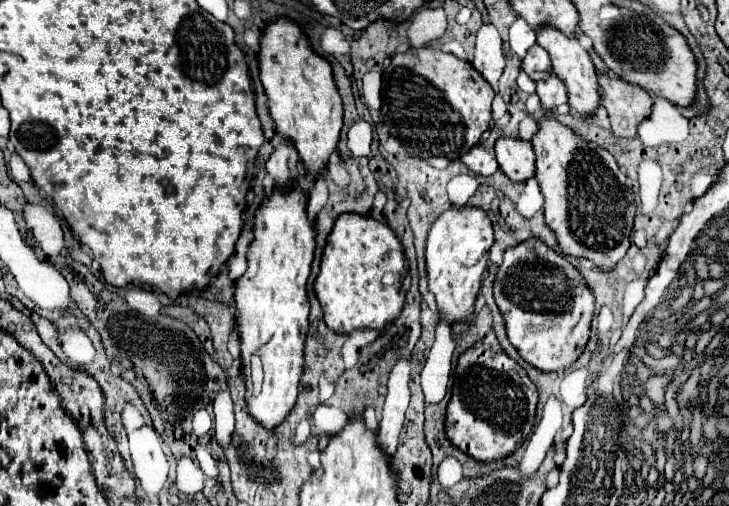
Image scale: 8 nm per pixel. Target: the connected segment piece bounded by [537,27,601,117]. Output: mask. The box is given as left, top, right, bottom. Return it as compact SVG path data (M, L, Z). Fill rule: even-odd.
M543 27L537 31L537 43L549 53L549 57L553 61L553 73L565 83L571 111L579 113L581 117L593 117L595 109L601 105L599 83L597 83L597 75L595 75L595 67L591 63L591 57L579 45L579 39L577 37L565 37L555 27Z

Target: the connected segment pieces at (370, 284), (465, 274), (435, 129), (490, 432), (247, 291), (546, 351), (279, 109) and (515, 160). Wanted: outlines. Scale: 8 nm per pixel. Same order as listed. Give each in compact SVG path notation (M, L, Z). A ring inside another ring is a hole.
M341 215L323 249L321 271L315 281L327 327L343 335L357 329L385 329L403 309L401 285L405 277L403 245L389 225L365 215Z
M451 207L441 213L429 229L425 245L429 291L435 295L441 321L449 325L467 323L475 311L475 299L487 269L489 249L493 245L493 225L477 207Z
M411 47L405 53L395 53L389 67L385 67L381 115L391 137L395 137L407 153L421 159L461 159L489 129L493 97L493 87L469 61L433 47Z
M487 333L467 349L455 367L445 431L449 441L481 463L507 459L529 439L535 427L537 387L525 371L501 351L497 337Z
M273 191L255 213L253 233L255 233L255 239L247 251L247 271L235 283L235 325L239 333L239 343L241 343L241 373L247 385L247 393L245 393L247 413L263 429L273 431L283 423L283 419L295 407L297 393L299 393L299 379L305 365L303 347L305 347L305 335L309 329L307 277L311 273L311 261L315 251L315 227L307 219L305 193L293 191L291 195L287 195L287 191L281 191L281 193ZM255 355L261 359L261 365L263 365L263 387L259 395L253 395L251 375L249 375L249 363Z
M529 239L505 251L493 293L511 345L535 369L543 373L567 369L585 351L593 317L593 295L585 287L581 273L543 241Z
M277 19L263 29L259 69L275 131L293 143L307 173L321 177L327 169L329 157L337 151L343 123L343 105L333 83L331 65L311 51L299 25L291 19Z
M501 137L495 143L495 159L499 169L515 183L535 175L535 153L531 143L513 137Z

